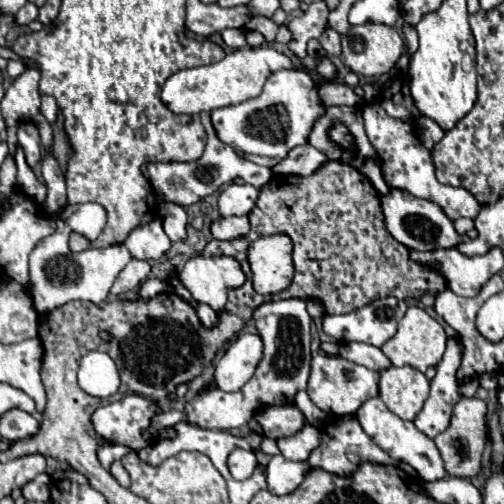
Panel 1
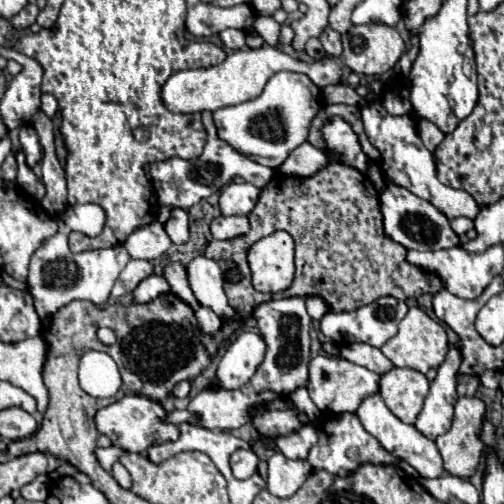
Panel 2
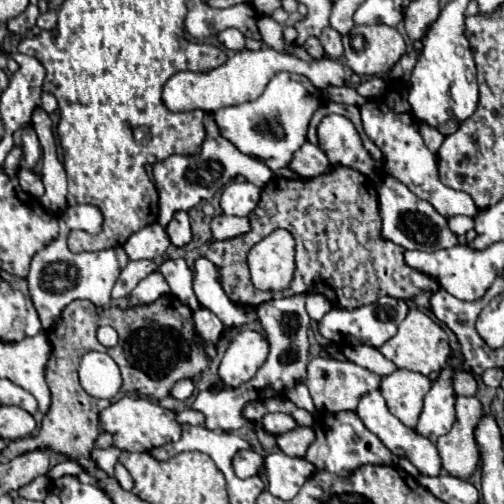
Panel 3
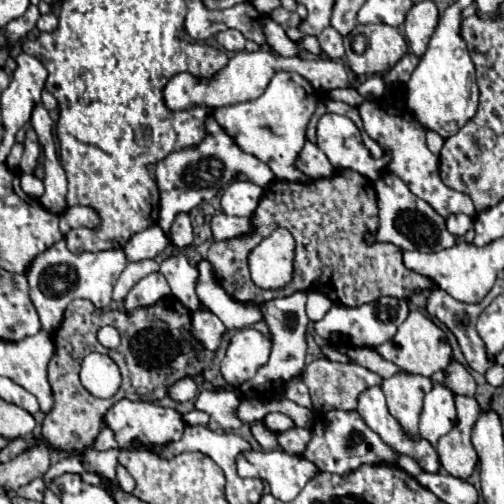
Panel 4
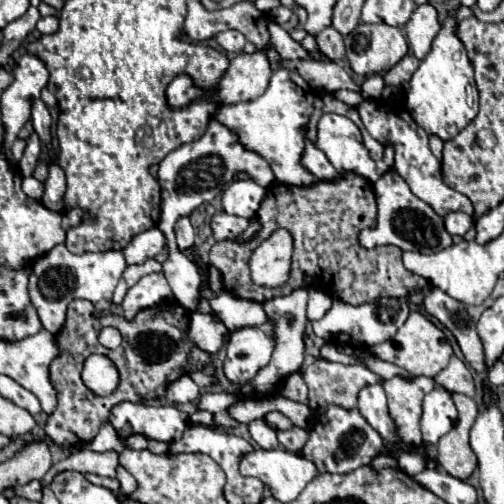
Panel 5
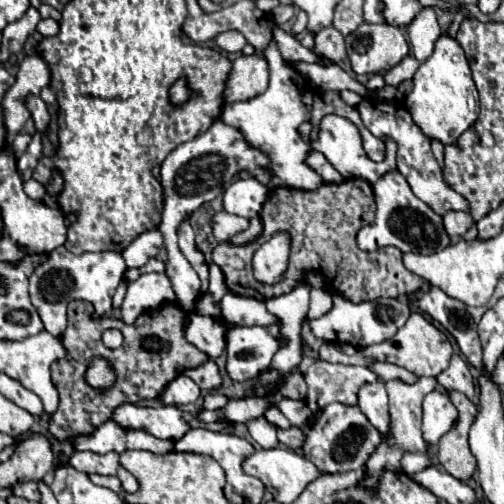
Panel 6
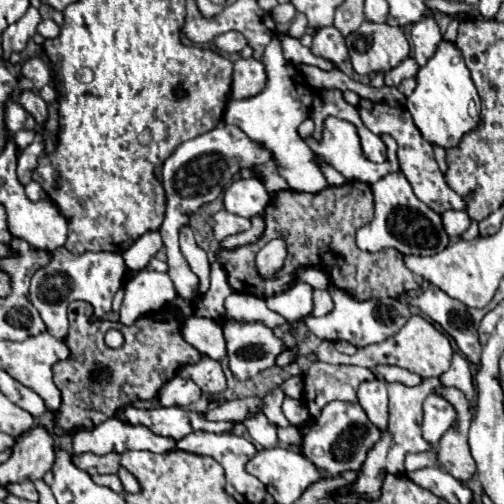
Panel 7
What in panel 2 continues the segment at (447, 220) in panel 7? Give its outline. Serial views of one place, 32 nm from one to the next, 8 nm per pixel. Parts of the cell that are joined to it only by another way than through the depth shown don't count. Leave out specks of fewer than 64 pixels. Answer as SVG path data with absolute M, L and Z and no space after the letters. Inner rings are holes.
M454 218L452 220L452 230L458 234L458 236L464 236L468 230L474 228L474 222L470 218Z

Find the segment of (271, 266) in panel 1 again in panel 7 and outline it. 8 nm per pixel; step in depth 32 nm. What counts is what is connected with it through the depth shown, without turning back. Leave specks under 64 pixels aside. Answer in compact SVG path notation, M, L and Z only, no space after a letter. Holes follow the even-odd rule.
M284 238L270 240L256 254L256 270L258 270L258 276L260 278L272 278L276 272L280 272L282 266L284 266L286 254L288 254L288 250L286 250L286 240Z

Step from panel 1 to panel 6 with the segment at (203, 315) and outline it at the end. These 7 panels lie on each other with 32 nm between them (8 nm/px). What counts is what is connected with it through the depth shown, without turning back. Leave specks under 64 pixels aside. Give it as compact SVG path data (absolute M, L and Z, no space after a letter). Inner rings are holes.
M192 312L188 316L186 340L190 344L194 344L196 348L200 348L200 340L204 340L202 352L206 352L210 358L218 358L222 354L222 350L226 348L224 336L226 336L226 326L220 318L200 316L196 312Z

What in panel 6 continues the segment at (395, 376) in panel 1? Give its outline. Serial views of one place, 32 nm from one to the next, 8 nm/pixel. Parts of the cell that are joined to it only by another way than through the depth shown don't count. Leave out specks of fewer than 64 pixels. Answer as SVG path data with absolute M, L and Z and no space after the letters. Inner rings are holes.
M418 378L418 382L414 384L406 384L402 380L390 380L386 382L386 392L390 398L390 418L392 418L392 430L390 436L384 438L384 442L380 444L380 448L376 448L376 452L370 456L366 470L368 470L368 478L364 480L364 486L372 488L378 480L378 476L384 470L400 470L400 458L404 452L408 450L420 450L426 452L428 444L422 438L422 430L420 430L420 422L422 422L422 400L428 392L432 392L438 386L436 378Z

